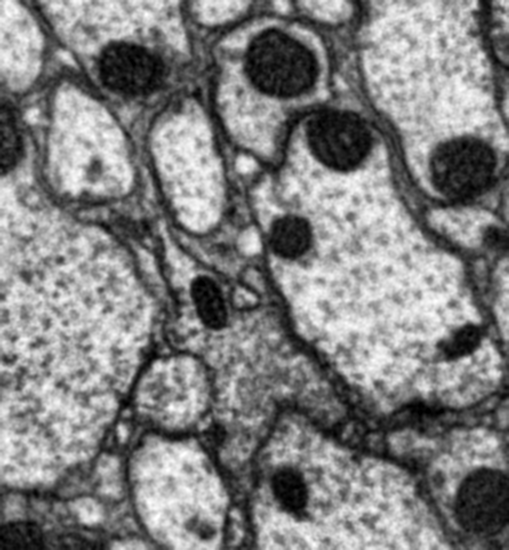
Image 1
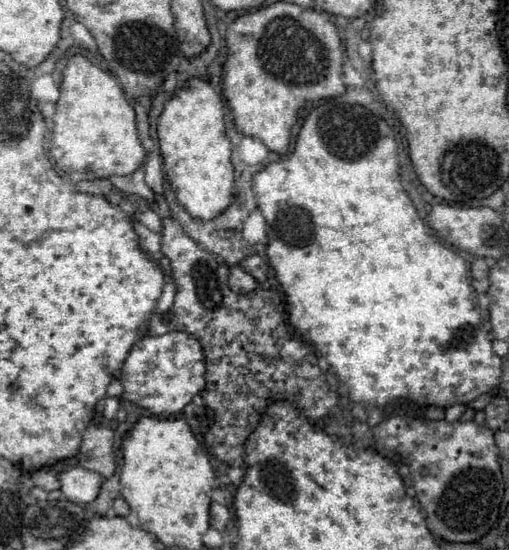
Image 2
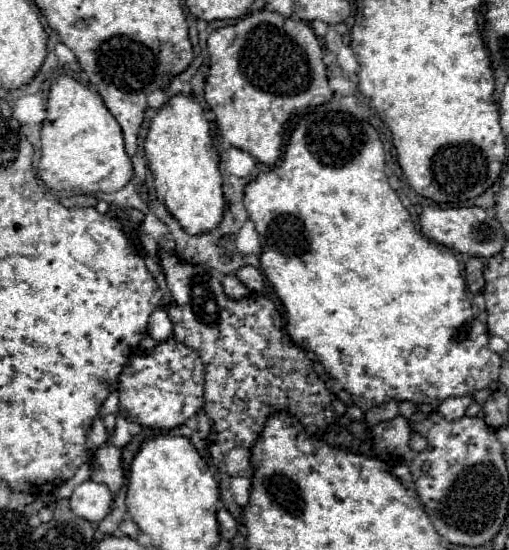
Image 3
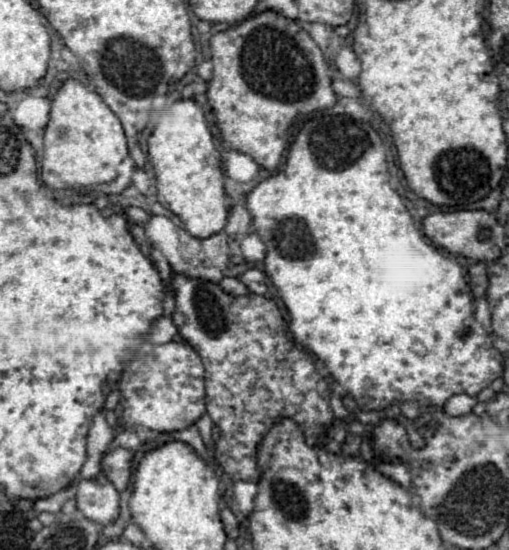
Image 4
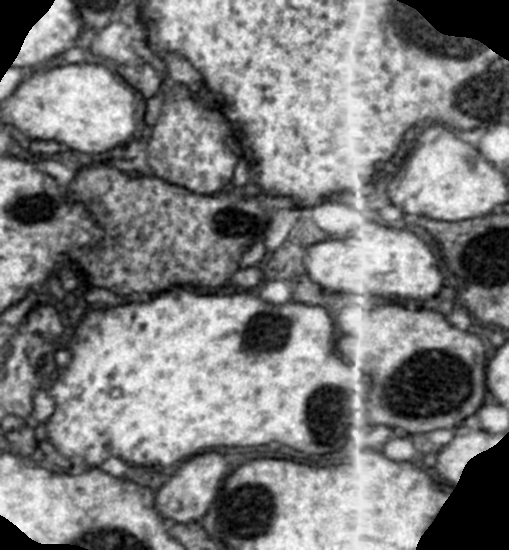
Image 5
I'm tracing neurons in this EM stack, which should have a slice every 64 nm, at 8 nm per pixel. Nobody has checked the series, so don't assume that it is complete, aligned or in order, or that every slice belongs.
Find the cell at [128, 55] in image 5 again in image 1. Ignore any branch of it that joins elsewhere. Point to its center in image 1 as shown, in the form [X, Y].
[88, 513]

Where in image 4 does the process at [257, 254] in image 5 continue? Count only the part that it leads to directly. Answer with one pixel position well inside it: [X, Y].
[235, 287]

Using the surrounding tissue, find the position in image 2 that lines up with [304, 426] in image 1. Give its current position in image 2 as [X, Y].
[293, 413]

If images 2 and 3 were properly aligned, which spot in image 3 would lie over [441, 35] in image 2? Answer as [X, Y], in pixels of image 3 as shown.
[420, 33]

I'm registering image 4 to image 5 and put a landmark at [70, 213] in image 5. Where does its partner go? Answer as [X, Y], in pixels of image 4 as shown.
[278, 469]

